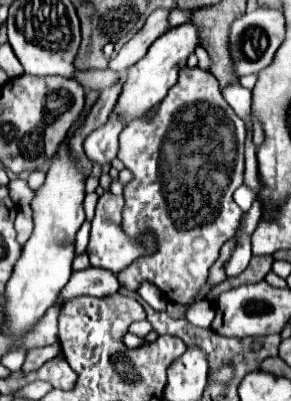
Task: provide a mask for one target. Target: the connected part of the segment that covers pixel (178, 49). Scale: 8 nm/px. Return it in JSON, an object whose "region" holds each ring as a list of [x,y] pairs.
{"region":[[[190,22],[182,24],[182,26],[176,26],[176,28],[170,28],[168,32],[164,32],[146,52],[146,56],[136,62],[132,68],[128,68],[128,74],[126,74],[126,82],[122,86],[122,92],[120,92],[120,98],[110,114],[110,118],[114,120],[126,120],[126,124],[130,120],[136,120],[136,118],[142,118],[148,110],[152,110],[156,104],[160,104],[164,100],[164,96],[168,94],[168,90],[176,84],[178,80],[178,70],[186,64],[188,56],[194,52],[194,48],[198,46],[198,30],[196,26],[192,26]]]}

